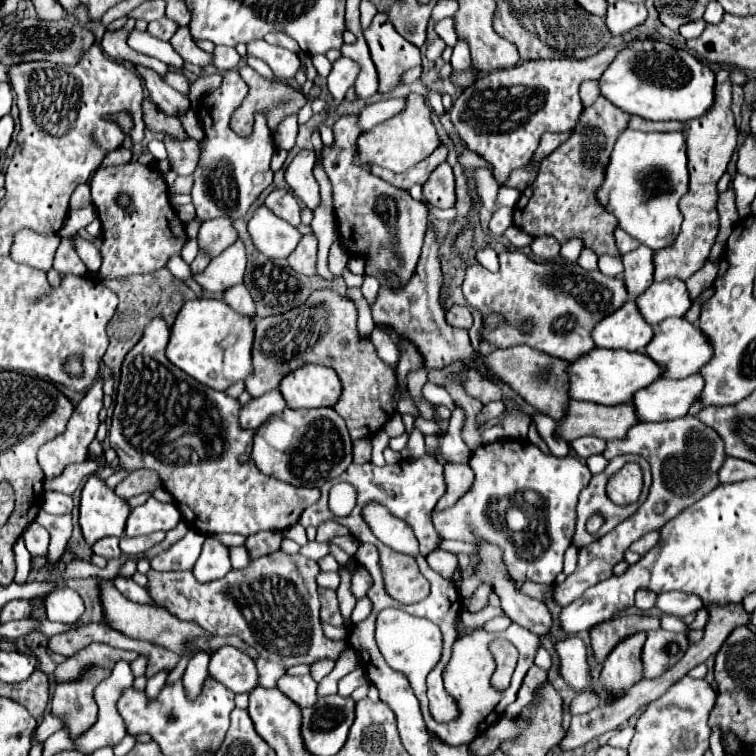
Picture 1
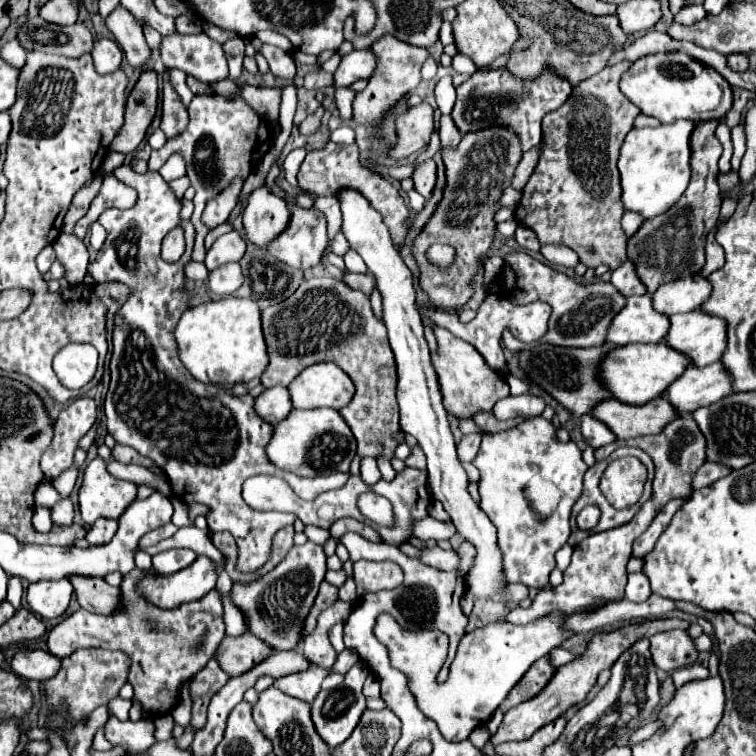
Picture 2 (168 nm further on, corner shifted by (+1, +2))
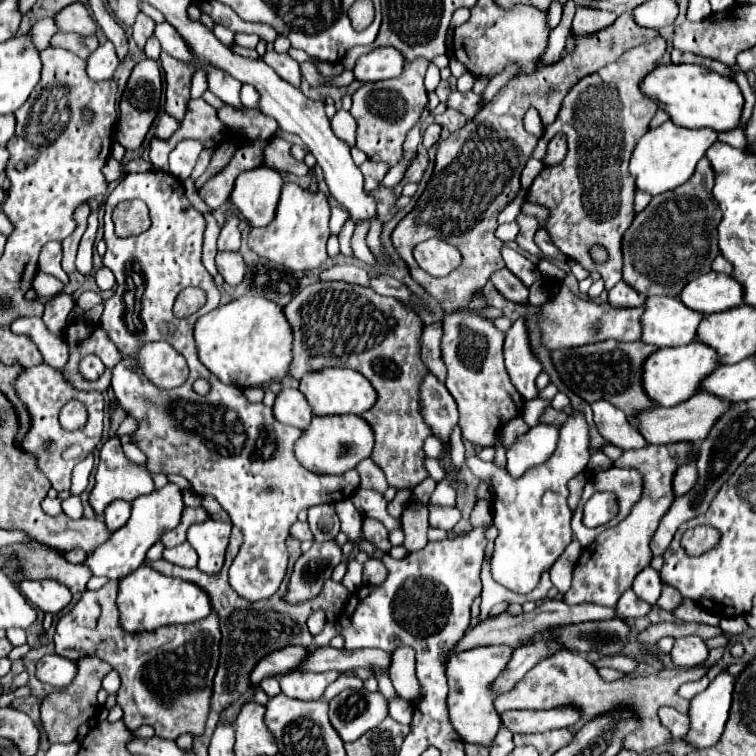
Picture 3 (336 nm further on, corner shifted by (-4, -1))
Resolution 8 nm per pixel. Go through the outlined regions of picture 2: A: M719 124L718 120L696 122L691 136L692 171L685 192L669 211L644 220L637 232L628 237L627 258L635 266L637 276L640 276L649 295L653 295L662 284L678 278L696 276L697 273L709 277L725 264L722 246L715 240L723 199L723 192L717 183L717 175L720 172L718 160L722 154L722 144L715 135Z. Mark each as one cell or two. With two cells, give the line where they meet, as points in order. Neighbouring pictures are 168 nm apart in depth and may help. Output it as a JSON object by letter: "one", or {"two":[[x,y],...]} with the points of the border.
{"A":{"two":[[715,229],[705,238],[705,261],[702,268],[697,272]]}}

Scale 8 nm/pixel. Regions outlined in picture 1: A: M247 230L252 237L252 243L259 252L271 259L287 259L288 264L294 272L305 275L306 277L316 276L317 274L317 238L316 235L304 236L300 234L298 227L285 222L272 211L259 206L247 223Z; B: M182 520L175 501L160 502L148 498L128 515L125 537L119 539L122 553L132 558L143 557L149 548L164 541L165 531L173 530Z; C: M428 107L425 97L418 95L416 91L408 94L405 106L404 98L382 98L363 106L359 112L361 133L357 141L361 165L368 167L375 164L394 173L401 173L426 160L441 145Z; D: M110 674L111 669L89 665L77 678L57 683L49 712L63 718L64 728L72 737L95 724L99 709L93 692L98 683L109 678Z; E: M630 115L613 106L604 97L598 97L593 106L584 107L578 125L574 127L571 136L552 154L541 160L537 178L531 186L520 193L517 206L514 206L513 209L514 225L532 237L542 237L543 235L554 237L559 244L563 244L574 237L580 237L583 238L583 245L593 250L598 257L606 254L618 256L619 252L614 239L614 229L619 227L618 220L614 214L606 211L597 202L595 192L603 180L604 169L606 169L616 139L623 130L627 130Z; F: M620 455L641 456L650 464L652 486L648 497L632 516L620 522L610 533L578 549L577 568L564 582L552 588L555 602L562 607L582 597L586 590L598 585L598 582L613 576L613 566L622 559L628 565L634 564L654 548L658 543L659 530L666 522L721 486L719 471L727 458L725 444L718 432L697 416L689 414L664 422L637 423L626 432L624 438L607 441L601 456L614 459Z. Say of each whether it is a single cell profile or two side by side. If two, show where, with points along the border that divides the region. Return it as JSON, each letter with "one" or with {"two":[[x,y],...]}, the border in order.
{"A":{"two":[[303,235],[295,247],[288,258]]},"B":{"two":[[164,531],[156,530],[141,535],[125,536]]},"C":{"two":[[404,108],[382,121],[361,133]]},"D":"one","E":"one","F":{"two":[[658,531],[649,531],[635,540],[624,551],[623,559]]}}

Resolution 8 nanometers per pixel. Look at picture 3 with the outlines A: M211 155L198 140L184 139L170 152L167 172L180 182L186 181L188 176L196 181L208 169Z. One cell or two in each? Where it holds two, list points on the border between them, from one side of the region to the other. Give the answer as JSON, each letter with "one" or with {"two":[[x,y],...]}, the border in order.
{"A":{"two":[[203,149],[197,156],[193,169],[188,175]]}}

